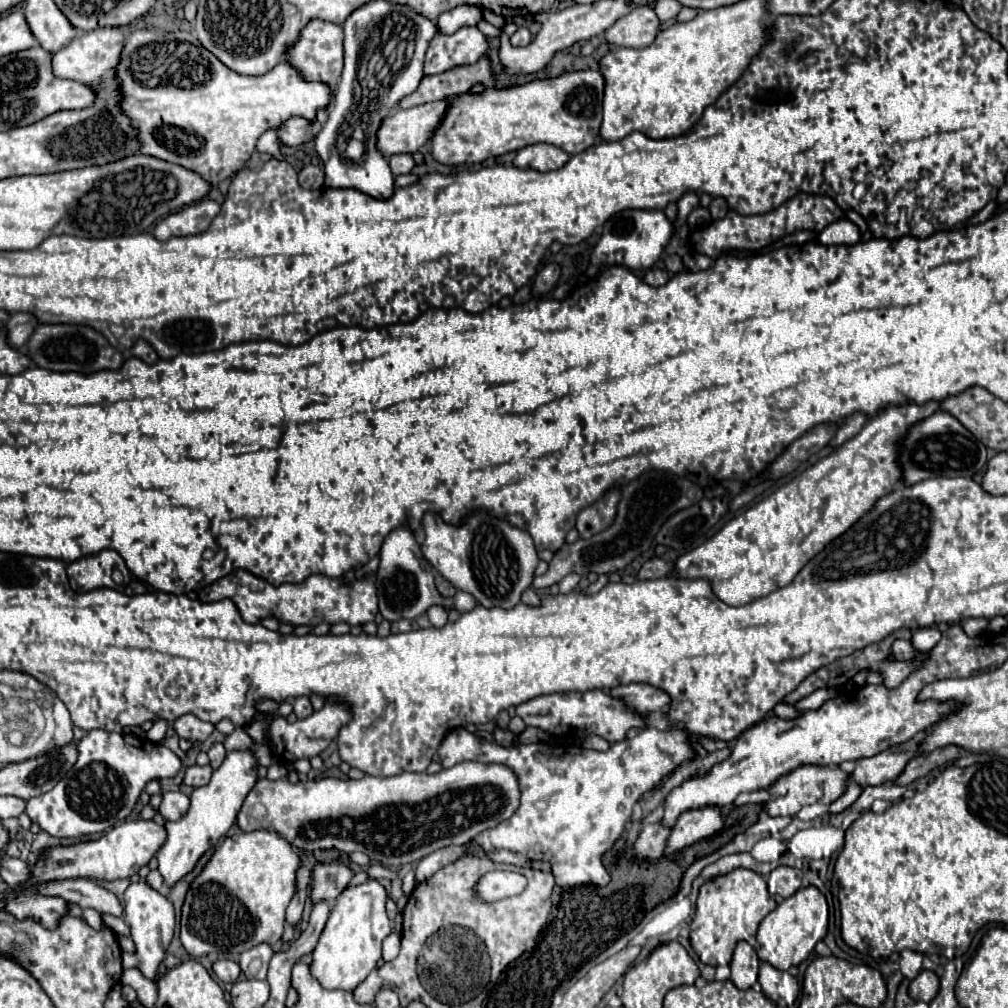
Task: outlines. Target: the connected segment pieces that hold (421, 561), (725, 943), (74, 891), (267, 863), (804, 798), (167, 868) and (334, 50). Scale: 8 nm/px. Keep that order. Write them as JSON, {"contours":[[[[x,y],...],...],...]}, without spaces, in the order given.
{"contours":[[[[397,527],[393,529],[381,547],[381,563],[377,569],[377,591],[379,591],[379,611],[387,621],[397,621],[397,619],[415,619],[423,615],[431,605],[443,605],[445,609],[455,607],[457,611],[465,613],[471,611],[477,601],[473,595],[459,591],[459,599],[443,599],[433,583],[433,573],[431,565],[421,553],[419,543],[413,537],[413,531],[409,527]]],[[[733,869],[699,887],[695,917],[691,921],[691,947],[707,965],[729,965],[739,939],[753,939],[761,919],[777,907],[767,891],[765,877],[751,869]]],[[[67,879],[67,881],[55,881],[41,885],[39,891],[43,895],[59,895],[71,903],[77,903],[81,909],[95,909],[99,913],[109,913],[115,917],[123,915],[123,907],[119,905],[117,897],[97,885],[91,879]]],[[[251,831],[225,837],[223,843],[213,851],[209,863],[203,871],[191,881],[185,895],[183,913],[181,913],[181,943],[185,951],[193,957],[209,953],[229,953],[239,955],[257,943],[273,945],[283,935],[285,907],[295,895],[295,871],[301,865],[297,851],[273,831]]],[[[801,765],[793,771],[789,771],[787,775],[781,775],[773,785],[767,787],[771,799],[765,803],[765,811],[771,817],[787,817],[787,815],[797,815],[799,809],[803,805],[811,805],[811,803],[833,803],[835,799],[839,799],[845,791],[845,781],[847,781],[847,773],[843,773],[839,767],[817,767],[817,765]]],[[[229,751],[223,765],[213,773],[209,785],[193,791],[191,807],[185,813],[185,817],[181,817],[175,823],[165,821],[167,839],[157,853],[157,859],[159,859],[159,871],[167,885],[173,885],[183,875],[187,875],[195,867],[197,859],[211,847],[211,843],[217,843],[219,837],[223,837],[231,829],[243,805],[243,799],[253,789],[255,781],[257,781],[255,757],[249,751]]],[[[313,19],[303,31],[301,39],[289,47],[287,51],[289,63],[307,79],[307,81],[323,81],[331,85],[335,91],[339,75],[343,71],[343,29],[341,25],[327,23],[321,19]]]]}

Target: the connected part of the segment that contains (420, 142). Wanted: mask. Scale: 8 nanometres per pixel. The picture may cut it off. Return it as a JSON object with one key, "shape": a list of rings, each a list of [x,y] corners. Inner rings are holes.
{"shape":[[[433,101],[411,109],[391,111],[377,131],[377,149],[385,159],[397,153],[415,153],[431,139],[445,109],[445,101]]]}

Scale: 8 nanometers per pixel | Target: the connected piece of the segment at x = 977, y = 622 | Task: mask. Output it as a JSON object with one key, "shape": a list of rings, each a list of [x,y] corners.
{"shape":[[[967,619],[963,621],[963,631],[969,637],[977,637],[979,631],[983,631],[987,625],[989,625],[989,619]]]}

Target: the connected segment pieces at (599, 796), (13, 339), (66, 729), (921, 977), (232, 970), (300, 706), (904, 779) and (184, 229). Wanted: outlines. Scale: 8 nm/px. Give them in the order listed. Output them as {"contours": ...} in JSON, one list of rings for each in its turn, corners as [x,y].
{"contours":[[[[453,729],[439,747],[441,767],[449,769],[459,761],[481,761],[481,763],[501,763],[509,767],[519,781],[521,787],[521,803],[517,811],[497,827],[483,831],[473,839],[475,847],[481,847],[485,851],[499,851],[509,849],[523,853],[531,861],[547,861],[551,863],[555,883],[561,887],[577,887],[577,885],[599,885],[603,887],[609,883],[609,873],[603,867],[601,855],[613,847],[613,843],[621,837],[621,831],[625,829],[625,823],[631,817],[633,805],[639,801],[639,797],[653,789],[665,775],[669,775],[677,765],[683,761],[689,761],[693,757],[693,749],[687,743],[687,733],[683,729],[643,729],[631,739],[617,741],[609,747],[609,751],[593,751],[593,749],[581,749],[577,745],[555,745],[547,747],[547,743],[515,743],[511,747],[501,747],[497,743],[481,743],[475,735],[471,735],[467,729]]],[[[13,313],[9,323],[7,323],[9,343],[13,347],[17,347],[17,349],[23,347],[37,325],[39,325],[39,321],[37,321],[37,317],[33,313]]],[[[55,701],[55,747],[69,745],[73,741],[73,723],[63,701]]],[[[923,969],[909,985],[909,997],[915,1001],[925,1001],[929,1003],[939,991],[939,977],[935,975],[935,971],[927,971]]],[[[221,959],[221,961],[215,961],[213,963],[213,971],[215,975],[225,981],[225,983],[235,983],[241,975],[241,967],[237,961],[227,961],[227,959]]],[[[297,697],[297,699],[293,701],[293,711],[295,711],[297,719],[305,719],[305,717],[309,717],[309,715],[313,713],[313,707],[311,707],[309,697]]],[[[943,747],[943,749],[935,749],[933,753],[921,753],[921,755],[915,755],[907,765],[905,769],[901,771],[901,775],[893,781],[895,785],[909,785],[921,777],[925,777],[929,771],[933,771],[935,767],[941,767],[943,763],[949,763],[949,761],[955,761],[957,755],[961,753],[959,747]]],[[[201,199],[193,205],[187,205],[183,207],[181,211],[177,213],[171,213],[167,215],[163,221],[159,221],[155,225],[155,239],[171,239],[173,235],[195,235],[195,233],[201,233],[205,231],[213,217],[221,211],[221,207],[211,201],[211,199]]]]}

